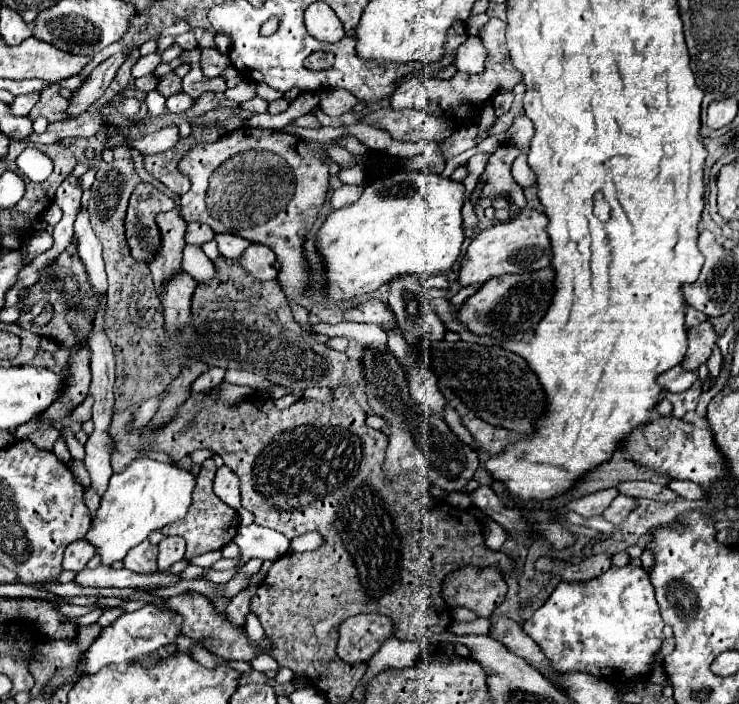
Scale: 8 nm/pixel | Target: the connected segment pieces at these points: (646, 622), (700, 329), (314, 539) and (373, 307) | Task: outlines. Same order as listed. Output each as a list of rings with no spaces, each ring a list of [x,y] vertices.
[[[639,566],[609,568],[597,578],[585,582],[559,582],[549,600],[535,610],[535,614],[523,624],[523,630],[539,644],[541,652],[547,656],[551,666],[557,672],[587,672],[597,678],[607,678],[609,682],[623,684],[633,682],[641,676],[651,674],[653,664],[661,662],[661,644],[663,644],[663,620],[655,600],[653,584],[645,570],[635,570]]]
[[[703,322],[689,330],[689,350],[683,360],[685,370],[697,370],[701,364],[705,364],[713,352],[713,346],[717,342],[717,332],[709,322]]]
[[[309,532],[303,536],[297,536],[289,544],[289,552],[311,552],[317,550],[323,544],[323,538],[319,532]]]
[[[369,300],[369,302],[361,304],[359,308],[345,310],[345,316],[347,316],[347,320],[351,320],[351,322],[373,322],[373,324],[387,326],[387,328],[399,332],[399,330],[395,328],[395,318],[393,318],[391,310],[389,310],[383,302],[377,302],[377,300]]]

